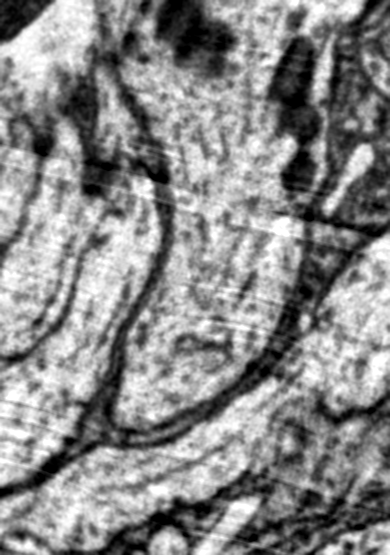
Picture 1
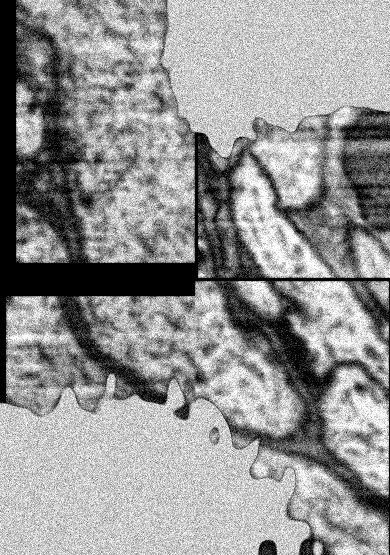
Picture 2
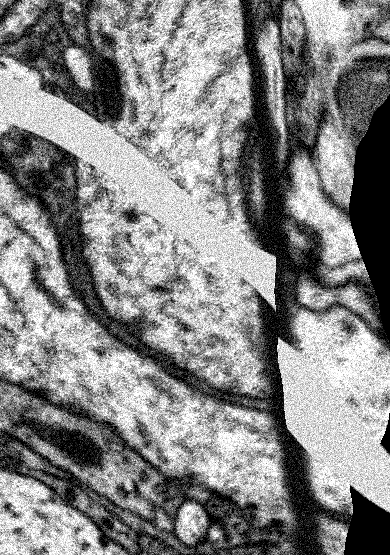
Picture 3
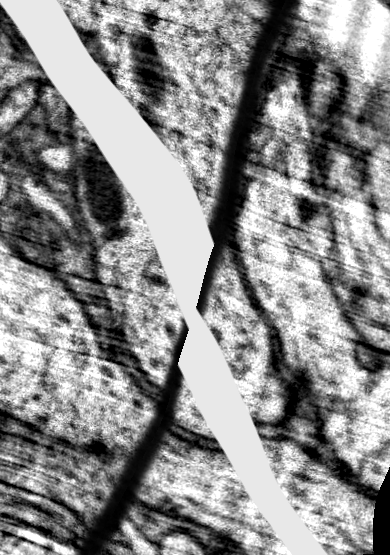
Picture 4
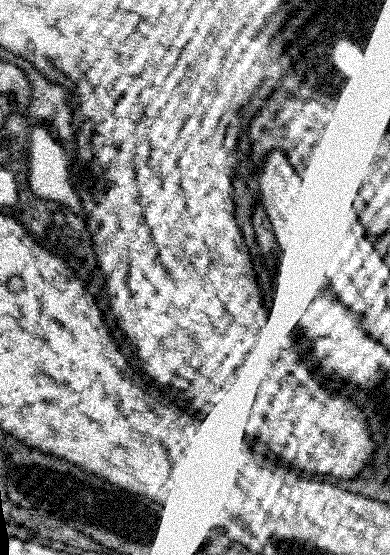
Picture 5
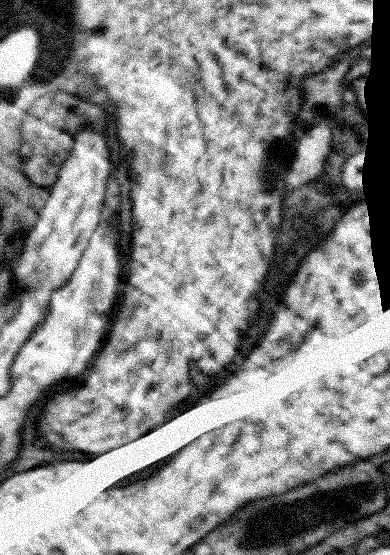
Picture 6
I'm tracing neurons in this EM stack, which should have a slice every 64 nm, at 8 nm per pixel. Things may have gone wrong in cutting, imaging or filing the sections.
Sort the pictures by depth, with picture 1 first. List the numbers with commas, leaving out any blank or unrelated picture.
1, 4, 3, 6, 5, 2

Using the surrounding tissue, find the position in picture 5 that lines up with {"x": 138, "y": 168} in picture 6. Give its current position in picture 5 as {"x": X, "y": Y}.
{"x": 224, "y": 182}

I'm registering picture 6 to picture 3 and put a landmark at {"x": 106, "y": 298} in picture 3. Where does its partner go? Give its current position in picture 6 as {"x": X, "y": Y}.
{"x": 224, "y": 354}

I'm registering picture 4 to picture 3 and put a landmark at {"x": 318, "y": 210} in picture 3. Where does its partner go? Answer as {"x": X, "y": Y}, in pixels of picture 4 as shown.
{"x": 377, "y": 261}

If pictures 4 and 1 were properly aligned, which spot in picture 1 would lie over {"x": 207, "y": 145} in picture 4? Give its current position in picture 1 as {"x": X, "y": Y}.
{"x": 242, "y": 139}

